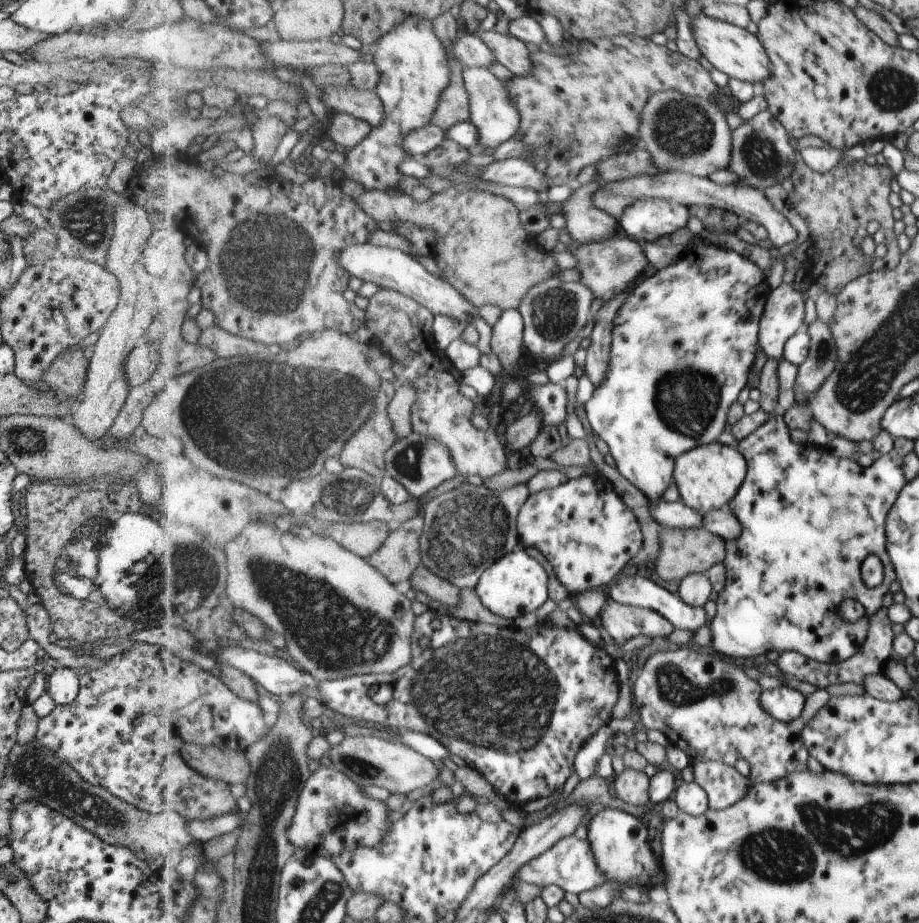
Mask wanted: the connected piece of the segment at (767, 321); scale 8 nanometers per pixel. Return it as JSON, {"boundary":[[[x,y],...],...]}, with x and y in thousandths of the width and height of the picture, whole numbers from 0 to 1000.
{"boundary":[[[851,306],[849,310],[841,312],[839,326],[835,328],[835,340],[831,340],[827,355],[827,366],[830,367],[828,377],[836,388],[851,392],[857,371],[876,353],[875,320],[857,306]]]}

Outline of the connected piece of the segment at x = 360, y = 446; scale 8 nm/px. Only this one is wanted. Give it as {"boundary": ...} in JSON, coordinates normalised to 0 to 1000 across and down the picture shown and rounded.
{"boundary":[[[424,412],[417,413],[411,426],[410,449],[406,451],[404,457],[400,457],[400,462],[398,462],[396,466],[390,468],[378,479],[378,484],[371,492],[370,498],[374,505],[386,506],[398,510],[412,521],[417,520],[422,515],[421,493],[434,478],[431,464],[429,464],[429,455],[427,455],[423,449],[423,441],[432,429],[433,420],[434,416],[432,414],[424,414]]]}

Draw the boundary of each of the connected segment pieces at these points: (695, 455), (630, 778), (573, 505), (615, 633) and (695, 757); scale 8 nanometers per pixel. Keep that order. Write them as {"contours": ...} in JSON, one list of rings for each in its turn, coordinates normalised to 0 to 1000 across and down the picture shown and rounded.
{"contours":[[[[783,479],[766,481],[744,492],[736,505],[734,520],[741,542],[764,558],[793,548],[808,530],[815,511],[814,498],[804,485]]],[[[681,831],[679,836],[669,843],[668,848],[671,862],[681,870],[701,874],[703,869],[708,868],[709,843],[701,835]]],[[[637,515],[608,529],[578,535],[564,561],[567,590],[585,594],[605,618],[622,647],[644,637],[661,637],[701,594],[692,555],[655,515]]],[[[663,650],[662,658],[655,663],[655,678],[672,699],[679,700],[692,689],[715,689],[727,691],[736,678],[716,663]]],[[[752,698],[742,699],[737,704],[716,706],[708,711],[701,724],[690,729],[690,763],[694,765],[697,780],[707,791],[716,791],[726,797],[730,806],[743,811],[752,822],[752,828],[762,823],[781,823],[801,830],[811,822],[817,829],[820,849],[851,846],[859,840],[877,836],[882,814],[875,804],[875,789],[884,778],[896,769],[904,754],[899,746],[885,751],[878,761],[876,774],[865,782],[850,782],[829,767],[829,743],[812,730],[811,724],[788,715],[788,710],[775,703],[764,703]]]]}

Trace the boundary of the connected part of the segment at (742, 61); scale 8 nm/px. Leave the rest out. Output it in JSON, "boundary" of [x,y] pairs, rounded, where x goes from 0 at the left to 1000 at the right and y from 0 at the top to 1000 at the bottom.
{"boundary":[[[766,14],[755,20],[753,31],[765,61],[795,85],[829,92],[841,82],[841,68],[835,51],[826,39],[816,33]]]}

